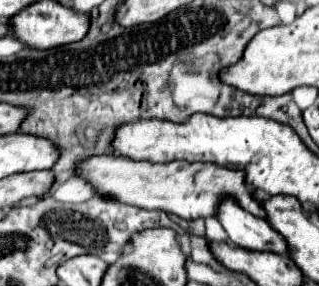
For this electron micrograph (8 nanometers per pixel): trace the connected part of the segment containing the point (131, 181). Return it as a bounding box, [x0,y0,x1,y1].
[79,155,267,219]

